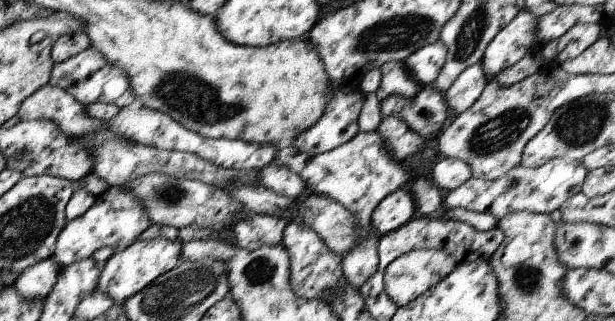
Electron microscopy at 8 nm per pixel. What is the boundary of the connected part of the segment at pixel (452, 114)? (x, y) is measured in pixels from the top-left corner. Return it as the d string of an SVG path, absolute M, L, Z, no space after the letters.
M481 62L464 69L444 93L449 111L448 122L467 111L479 99L486 85L486 75Z

